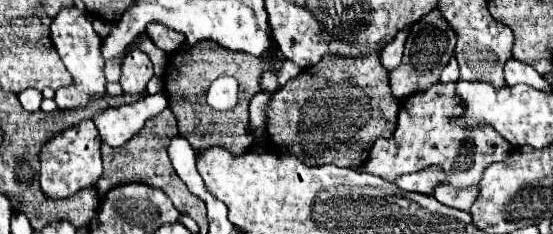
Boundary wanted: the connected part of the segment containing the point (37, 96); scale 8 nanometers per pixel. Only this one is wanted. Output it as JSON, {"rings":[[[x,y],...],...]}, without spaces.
{"rings":[[[29,88],[29,90],[23,90],[23,92],[19,94],[19,102],[21,102],[21,106],[23,106],[27,112],[35,112],[35,110],[41,108],[43,96],[41,96],[41,92]]]}

